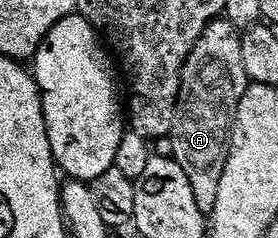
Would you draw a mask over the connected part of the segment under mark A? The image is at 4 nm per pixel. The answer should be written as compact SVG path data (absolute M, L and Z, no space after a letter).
M228 19L212 20L182 68L178 118L168 137L169 155L182 167L184 174L188 174L188 182L192 182L192 194L196 194L200 210L207 214L213 213L218 201L220 178L224 178L230 157L234 118L251 83L244 70L239 29Z

